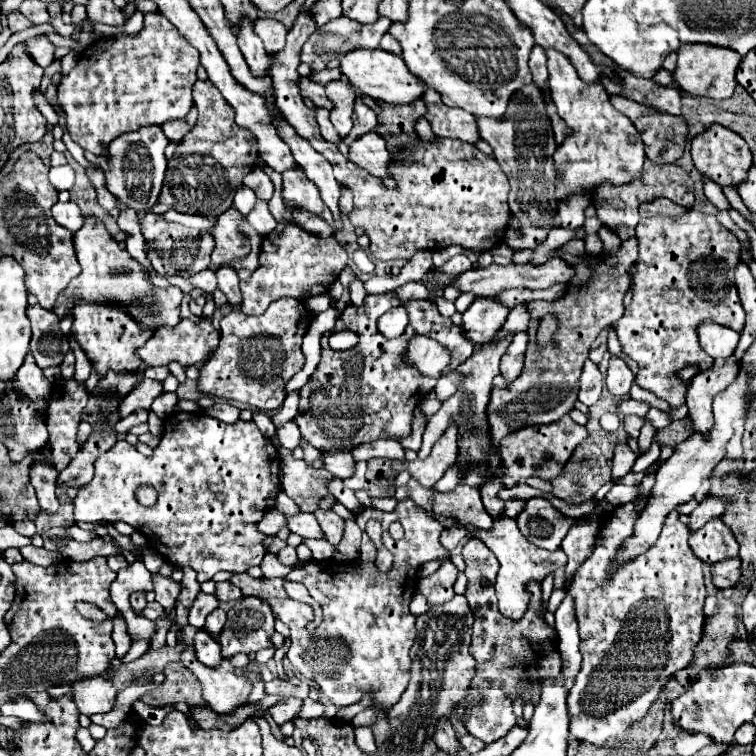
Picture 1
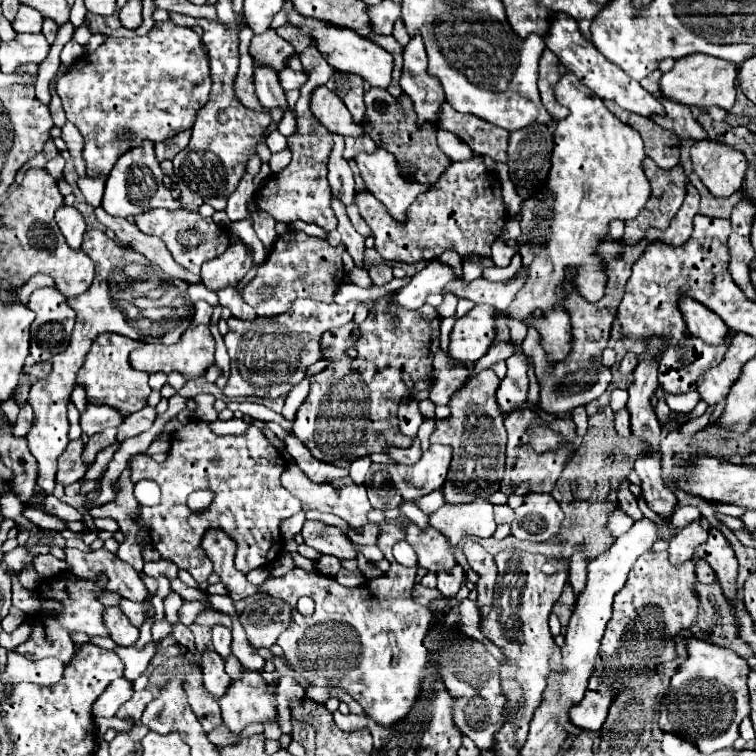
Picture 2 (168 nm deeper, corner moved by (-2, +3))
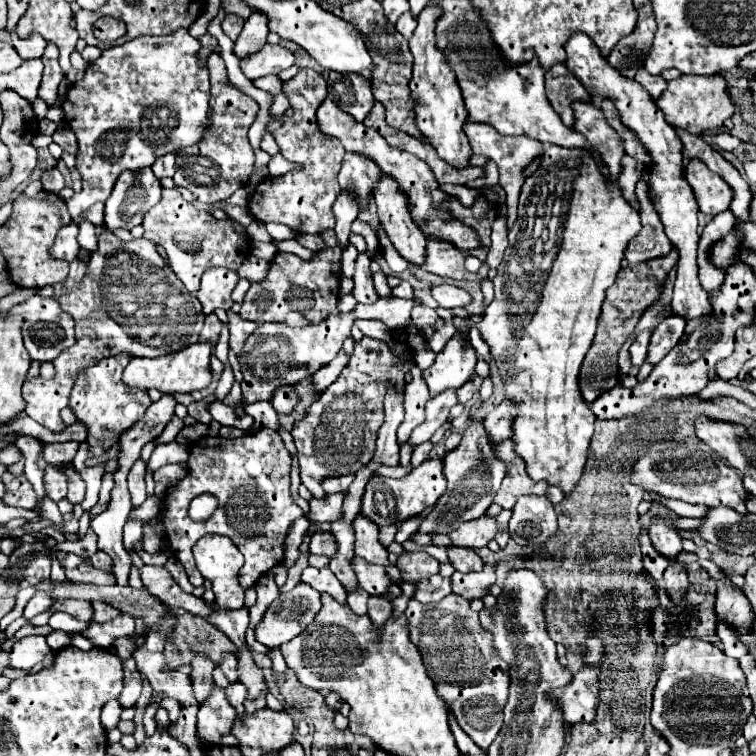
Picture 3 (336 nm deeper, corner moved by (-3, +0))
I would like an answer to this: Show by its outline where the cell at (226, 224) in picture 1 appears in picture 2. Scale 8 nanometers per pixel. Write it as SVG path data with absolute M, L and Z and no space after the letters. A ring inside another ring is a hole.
M232 239L226 253L202 265L200 279L210 291L220 291L222 287L236 287L250 267L252 261L248 249L240 239Z

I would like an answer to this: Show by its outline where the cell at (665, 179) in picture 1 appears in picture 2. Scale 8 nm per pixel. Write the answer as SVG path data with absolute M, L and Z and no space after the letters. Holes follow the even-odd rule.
M648 157L642 161L642 167L644 167L644 171L646 171L646 179L650 181L652 195L650 195L648 205L644 207L644 211L642 211L634 221L626 221L626 229L624 229L624 237L622 237L622 241L624 241L626 245L634 245L634 243L644 241L648 227L656 227L656 229L662 229L662 231L664 231L664 229L670 225L672 217L676 215L676 211L678 211L678 207L682 205L684 195L686 195L686 187L684 187L684 185L686 185L688 177L686 177L686 173L684 173L682 167L660 169L660 167L656 167L656 163L654 163L652 159L648 159Z

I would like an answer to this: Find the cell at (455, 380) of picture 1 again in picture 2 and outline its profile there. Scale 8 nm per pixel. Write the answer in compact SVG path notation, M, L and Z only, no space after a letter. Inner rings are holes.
M434 361L434 387L430 389L430 401L434 405L448 405L452 395L462 387L462 383L456 383L454 379L468 379L470 371L468 369L460 369L460 367L446 367L440 365L440 361Z

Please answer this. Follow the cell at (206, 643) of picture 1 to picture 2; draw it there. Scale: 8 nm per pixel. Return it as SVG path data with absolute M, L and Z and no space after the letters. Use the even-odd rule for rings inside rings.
M202 653L202 679L204 687L214 699L220 699L230 687L230 677L224 671L224 659L218 653Z

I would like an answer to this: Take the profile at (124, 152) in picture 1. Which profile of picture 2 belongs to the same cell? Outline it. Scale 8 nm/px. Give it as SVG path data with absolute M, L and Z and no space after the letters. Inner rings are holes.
M146 141L142 147L128 151L126 155L120 155L114 169L110 171L106 179L106 191L102 199L104 211L114 217L130 217L130 215L138 215L156 208L198 211L197 205L186 205L174 201L170 195L170 189L164 187L162 179L164 179L164 173L160 171L160 163L154 155L154 145L150 141Z

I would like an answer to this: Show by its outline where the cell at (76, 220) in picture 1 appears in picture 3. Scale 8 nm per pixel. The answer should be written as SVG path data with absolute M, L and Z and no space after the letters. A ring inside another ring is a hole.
M75 222L63 226L59 230L57 238L55 238L55 244L51 248L51 254L55 258L63 258L63 260L69 260L69 262L75 260L77 254L79 254L79 250L81 250L81 246L77 242L77 234L79 234L79 226Z

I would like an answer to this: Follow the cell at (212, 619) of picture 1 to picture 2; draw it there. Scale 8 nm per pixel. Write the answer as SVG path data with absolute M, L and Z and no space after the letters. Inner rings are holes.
M214 627L212 629L212 641L214 641L214 649L222 659L228 659L230 651L230 643L232 643L232 633L228 627Z

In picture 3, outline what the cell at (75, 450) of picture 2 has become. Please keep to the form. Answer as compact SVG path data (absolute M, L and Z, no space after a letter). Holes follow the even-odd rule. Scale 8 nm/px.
M49 464L45 468L45 490L47 490L49 498L53 498L55 502L65 498L65 494L67 494L67 474L65 474L65 470Z

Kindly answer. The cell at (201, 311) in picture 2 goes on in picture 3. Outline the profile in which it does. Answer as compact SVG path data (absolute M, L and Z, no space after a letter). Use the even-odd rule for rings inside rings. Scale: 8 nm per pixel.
M209 314L205 316L205 322L203 322L203 330L199 334L199 340L201 342L211 342L215 346L217 338L219 338L219 332L221 332L221 322L215 314Z

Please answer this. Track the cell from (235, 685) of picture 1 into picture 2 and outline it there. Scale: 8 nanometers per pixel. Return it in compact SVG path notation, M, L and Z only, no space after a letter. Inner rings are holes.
M246 673L242 679L232 681L226 695L218 701L222 719L228 729L238 735L250 723L276 723L276 685L262 683L260 673Z

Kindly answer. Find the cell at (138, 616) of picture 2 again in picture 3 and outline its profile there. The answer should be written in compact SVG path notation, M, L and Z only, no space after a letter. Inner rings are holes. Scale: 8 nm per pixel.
M93 602L93 610L95 610L93 620L97 620L97 622L109 622L109 620L121 616L119 608L113 608L113 606L105 604L105 602Z

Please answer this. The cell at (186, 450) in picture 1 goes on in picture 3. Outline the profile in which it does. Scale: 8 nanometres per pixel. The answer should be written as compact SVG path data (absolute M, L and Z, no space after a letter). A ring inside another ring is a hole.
M259 430L257 434L249 434L235 440L229 438L221 440L219 436L203 436L201 440L191 444L187 460L187 476L167 490L159 522L165 528L165 542L169 550L185 566L185 572L193 586L201 586L205 582L191 554L193 544L205 534L225 534L243 552L245 556L245 566L241 568L243 588L253 586L259 580L259 576L263 576L273 566L283 562L285 556L283 542L287 530L295 518L303 516L303 510L291 500L289 470L291 470L291 456L283 446L281 436L275 430ZM247 442L251 442L255 450L251 448L251 452L247 452L245 448ZM201 492L215 494L219 500L219 508L207 522L193 522L191 518L187 518L187 506L191 498Z

